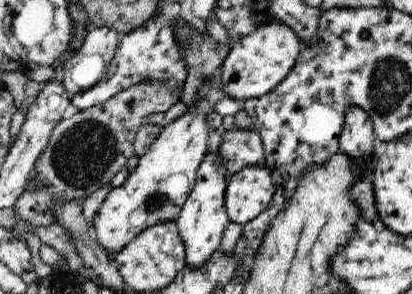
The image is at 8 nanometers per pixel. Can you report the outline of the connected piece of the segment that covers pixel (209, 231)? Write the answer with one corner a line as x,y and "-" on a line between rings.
218,151
207,152
202,164
198,167
196,184
191,189
190,196
187,197
178,220
175,222
184,242
186,263
190,267
202,267
202,263
210,259
210,255
220,245
224,231
231,223
225,208
226,189
230,177
231,175
226,172
226,164
222,164
220,153

